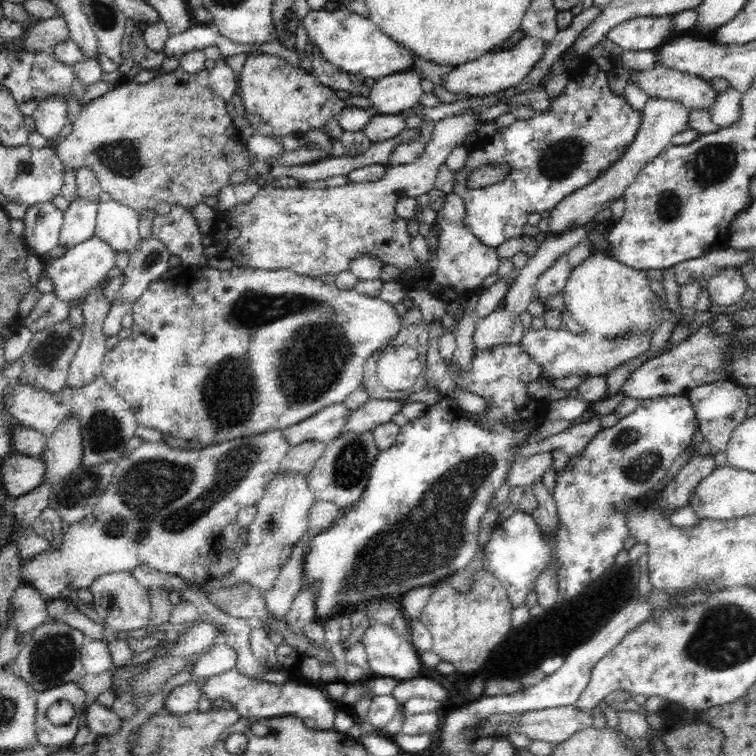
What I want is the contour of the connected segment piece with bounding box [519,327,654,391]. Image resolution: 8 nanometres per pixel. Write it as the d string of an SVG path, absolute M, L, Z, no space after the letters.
M543 327L540 330L528 329L519 344L523 351L541 366L543 378L556 388L571 391L584 379L591 376L606 376L610 370L624 364L626 360L644 354L653 338L652 333L650 335L633 333L620 339L608 340L588 332L572 334L570 330Z

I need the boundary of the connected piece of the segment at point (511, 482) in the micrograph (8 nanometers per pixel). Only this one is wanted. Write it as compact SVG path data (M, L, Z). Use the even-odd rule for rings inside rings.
M551 451L540 452L530 458L518 458L510 467L508 474L505 476L505 482L508 486L529 486L535 480L542 478L544 472L553 466Z

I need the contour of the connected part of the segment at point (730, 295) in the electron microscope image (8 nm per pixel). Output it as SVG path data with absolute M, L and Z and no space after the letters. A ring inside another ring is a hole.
M740 266L727 267L716 272L705 286L712 305L731 306L738 303L748 292Z

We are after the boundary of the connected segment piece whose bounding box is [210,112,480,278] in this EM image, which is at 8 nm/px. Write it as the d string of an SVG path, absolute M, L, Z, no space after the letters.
M477 112L461 113L450 118L440 119L435 123L432 138L425 150L412 164L396 164L387 166L387 171L378 180L368 182L348 182L343 186L308 189L274 188L266 186L252 195L251 199L238 206L230 206L217 214L210 235L214 246L218 246L220 263L238 268L252 267L258 269L283 270L290 269L298 275L312 278L323 275L338 275L349 269L352 261L358 256L368 253L376 256L384 265L392 265L401 272L418 267L418 262L408 235L408 219L400 218L395 213L395 204L400 197L417 198L427 195L434 187L436 174L441 164L455 146L462 145L468 132L476 132L480 118Z

